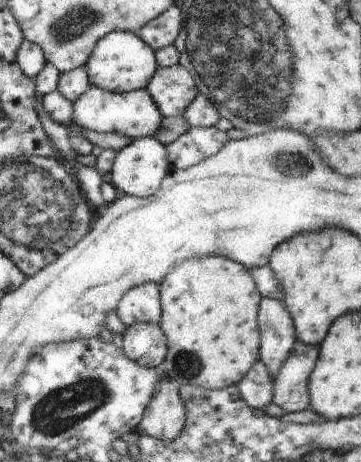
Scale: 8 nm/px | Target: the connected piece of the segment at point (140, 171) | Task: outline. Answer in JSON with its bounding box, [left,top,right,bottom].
[107,137,171,198]

